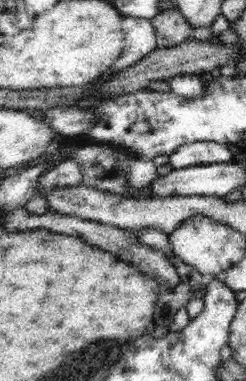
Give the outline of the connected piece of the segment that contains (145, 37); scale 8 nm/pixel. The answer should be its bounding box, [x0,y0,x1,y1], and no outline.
[101,16,157,81]

